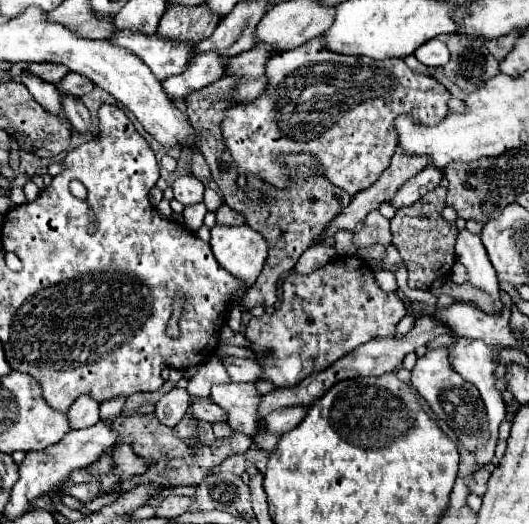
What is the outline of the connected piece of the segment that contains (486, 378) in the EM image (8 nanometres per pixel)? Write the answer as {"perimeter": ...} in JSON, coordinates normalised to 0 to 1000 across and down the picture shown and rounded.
{"perimeter":[[[864,645],[864,653],[856,653],[853,660],[845,660],[845,668],[849,668],[849,691],[853,691],[853,698],[860,702],[860,710],[864,710],[875,725],[894,729],[894,733],[902,737],[902,744],[909,748],[909,760],[913,760],[913,767],[917,767],[917,779],[921,779],[928,836],[921,840],[921,847],[917,847],[909,859],[898,863],[902,885],[913,889],[913,885],[921,885],[921,882],[932,878],[936,851],[940,851],[940,817],[943,817],[943,809],[951,805],[951,798],[955,798],[955,790],[958,790],[958,786],[955,786],[955,767],[951,767],[951,760],[947,760],[947,748],[936,740],[936,714],[932,714],[936,702],[940,702],[940,695],[936,695],[936,687],[932,687],[932,668],[936,668],[936,664],[913,656],[909,649]]]}

